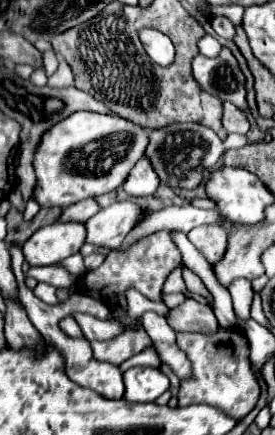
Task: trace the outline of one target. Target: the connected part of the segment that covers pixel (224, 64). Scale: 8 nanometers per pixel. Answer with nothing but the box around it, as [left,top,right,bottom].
[192,47,248,109]

